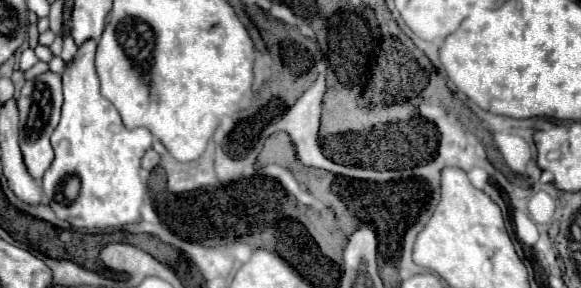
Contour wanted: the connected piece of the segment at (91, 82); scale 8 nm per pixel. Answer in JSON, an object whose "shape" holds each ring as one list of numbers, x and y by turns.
{"shape":[[87,39,79,45,73,61,63,71,63,113,61,121,51,135,51,145,55,149,55,159,43,175,43,191,47,195,49,207,59,219,69,221,75,227,103,227,103,229,121,229,127,223,137,223,141,219,141,203,147,193,147,185,141,179,141,157,151,147,151,131,145,127,127,129,117,113,117,109,101,95,99,79,95,73,95,49,97,41]]}

